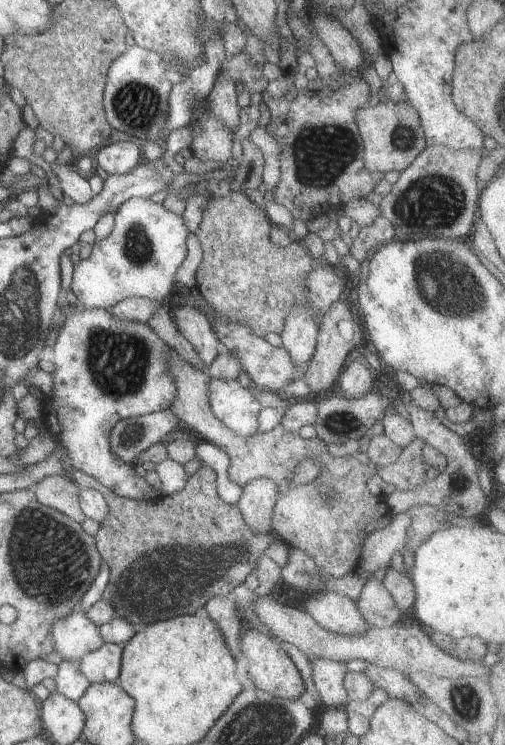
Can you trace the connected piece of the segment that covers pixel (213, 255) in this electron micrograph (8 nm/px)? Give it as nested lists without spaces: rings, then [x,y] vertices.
[[[232,191],[225,197],[213,196],[209,200],[195,232],[203,250],[195,287],[219,315],[233,323],[246,323],[261,337],[269,332],[284,334],[285,320],[293,307],[307,304],[305,276],[318,266],[318,261],[310,258],[308,268],[305,265],[293,267],[282,248],[272,242],[272,227],[266,211],[252,202],[246,193]]]

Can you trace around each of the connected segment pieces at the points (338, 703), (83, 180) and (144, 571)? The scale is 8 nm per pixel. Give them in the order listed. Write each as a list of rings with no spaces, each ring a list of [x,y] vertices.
[[[322,657],[309,659],[314,686],[322,703],[336,708],[352,706],[344,683],[346,674],[349,672],[346,663]]]
[[[54,163],[51,168],[60,182],[60,190],[75,203],[85,205],[93,199],[94,192],[88,183],[88,175],[78,174],[72,170],[70,163],[59,166]]]
[[[206,464],[196,474],[189,475],[186,486],[179,493],[162,497],[154,505],[114,494],[82,472],[81,467],[74,469],[70,466],[67,472],[79,487],[100,492],[108,503],[107,519],[94,536],[101,559],[110,571],[103,598],[110,602],[118,616],[133,625],[151,625],[178,615],[196,615],[211,598],[231,595],[233,588],[256,568],[264,550],[274,540],[270,533],[252,530],[240,509],[221,499],[217,491],[217,474]]]

